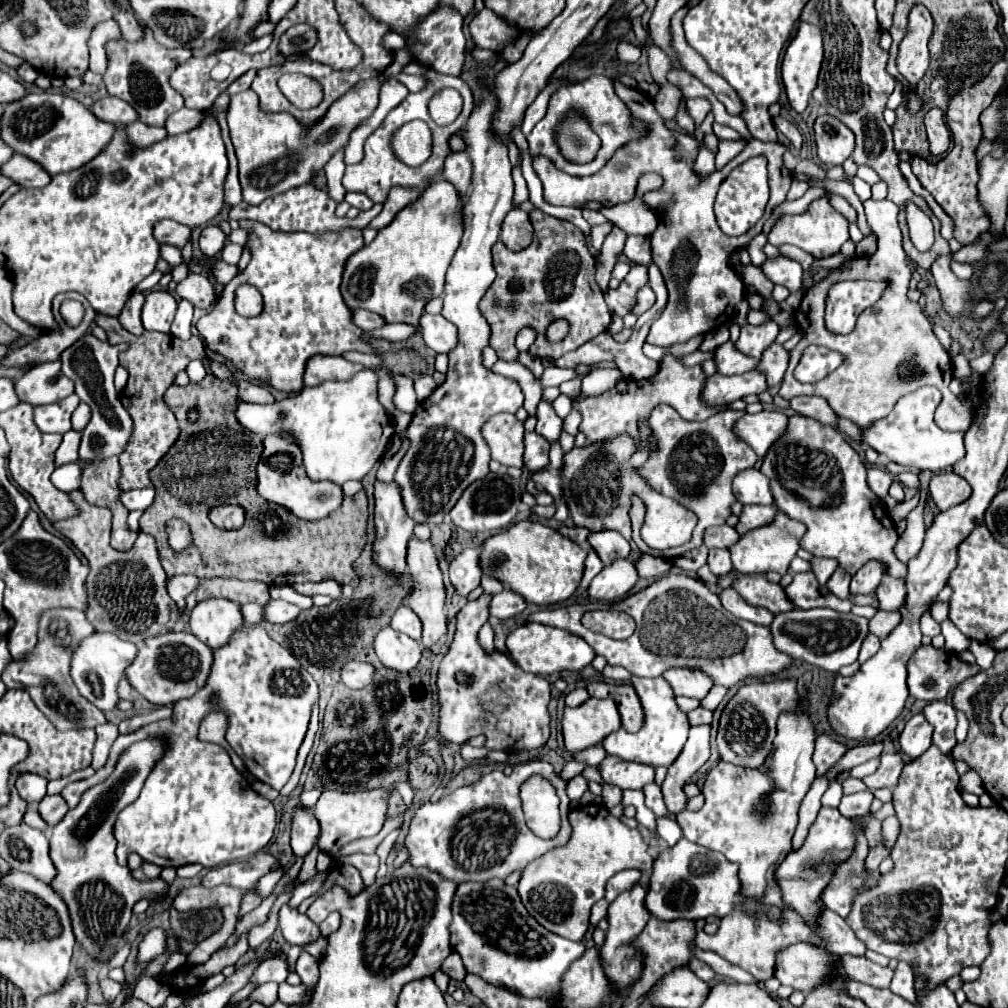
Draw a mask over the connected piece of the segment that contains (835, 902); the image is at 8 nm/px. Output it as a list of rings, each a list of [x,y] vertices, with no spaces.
[[[857,830],[857,848],[853,850],[853,856],[849,860],[845,860],[845,864],[837,864],[833,878],[829,882],[829,886],[825,886],[825,890],[821,892],[821,902],[825,908],[837,912],[841,918],[845,918],[851,910],[851,902],[857,896],[857,890],[865,884],[865,856],[869,850],[867,838],[863,830]]]

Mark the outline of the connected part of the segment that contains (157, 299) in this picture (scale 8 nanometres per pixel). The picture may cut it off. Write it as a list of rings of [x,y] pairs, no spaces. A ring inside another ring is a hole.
[[[151,290],[151,292],[147,292],[143,312],[141,312],[145,330],[169,332],[175,310],[177,310],[177,300],[167,290]]]

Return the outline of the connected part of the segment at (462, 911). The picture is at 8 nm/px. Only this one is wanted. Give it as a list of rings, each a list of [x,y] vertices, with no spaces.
[[[503,880],[459,884],[451,910],[453,910],[453,922],[449,926],[451,946],[461,954],[467,972],[481,976],[489,984],[497,984],[497,986],[501,984],[519,996],[553,1000],[553,996],[559,996],[563,974],[569,970],[573,960],[577,960],[585,952],[583,942],[571,942],[567,938],[561,938],[545,930],[535,918],[531,918],[525,906],[521,904],[517,888],[507,886]]]

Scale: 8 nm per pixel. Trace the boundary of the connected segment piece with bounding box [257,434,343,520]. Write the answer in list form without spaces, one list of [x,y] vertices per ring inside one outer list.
[[[275,434],[265,436],[263,444],[265,444],[265,450],[257,466],[257,476],[259,476],[257,490],[265,500],[285,506],[297,518],[303,518],[303,520],[321,520],[343,504],[341,486],[333,482],[311,482],[307,478],[303,460],[301,460],[301,450],[295,444],[291,444],[285,438],[281,440],[281,436],[275,436]]]

